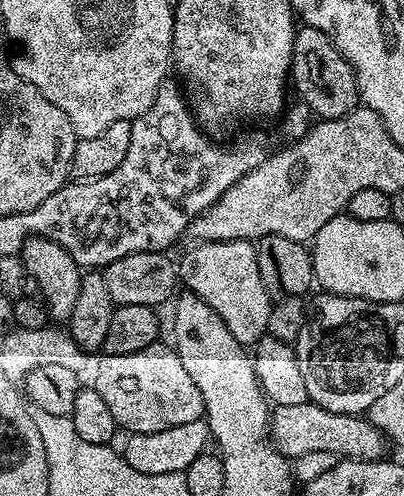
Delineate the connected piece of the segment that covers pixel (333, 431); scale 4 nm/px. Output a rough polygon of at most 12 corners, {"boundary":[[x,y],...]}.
{"boundary":[[310,401],[273,406],[269,438],[290,460],[331,452],[380,462],[368,417]]}

